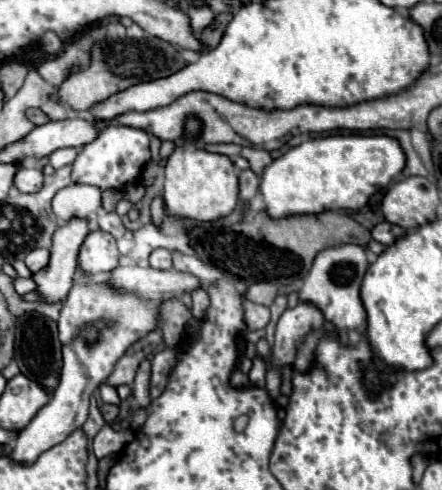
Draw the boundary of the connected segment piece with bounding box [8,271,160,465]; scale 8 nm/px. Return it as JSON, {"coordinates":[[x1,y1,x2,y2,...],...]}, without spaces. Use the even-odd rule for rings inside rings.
{"coordinates":[[78,271,58,319,58,337,64,357,58,389,30,425,18,433,16,445,8,457,20,465,32,465,44,451,62,443,72,431,80,429,88,419,88,405,94,389,110,377,116,361,126,353,126,349,142,339,142,335,154,331,158,323,158,303,140,299,134,293,122,293,108,283,90,283,90,275]]}

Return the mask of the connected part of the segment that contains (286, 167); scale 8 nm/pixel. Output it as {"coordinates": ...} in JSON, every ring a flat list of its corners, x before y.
{"coordinates":[[332,135,310,139,274,159,260,177,260,195,270,219,318,215,328,209,362,209,368,199,388,187,406,165,398,141,386,135]]}

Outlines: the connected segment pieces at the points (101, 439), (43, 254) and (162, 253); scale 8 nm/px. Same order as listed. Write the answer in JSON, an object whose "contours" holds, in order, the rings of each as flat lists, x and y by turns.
{"contours":[[[104,425,100,433,94,437,94,453,96,457,106,457,112,453,118,453,124,449,124,445,130,441,130,435,124,431,116,433,110,425]],[[34,249,34,251,30,251,28,255,26,255,26,265,28,265,28,269,32,271,32,273,36,273,36,271,40,271,40,269,44,269,46,265,48,265,48,261,50,261,50,251,48,249]],[[154,249,150,255,150,265,156,269,170,269,172,267,172,255,168,249]]]}

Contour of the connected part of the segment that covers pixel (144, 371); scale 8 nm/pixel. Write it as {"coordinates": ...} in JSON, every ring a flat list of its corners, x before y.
{"coordinates":[[142,361,134,385,132,385,132,393,134,393,134,403,140,407,148,407,152,403,150,399,150,361]]}

